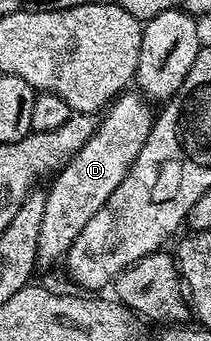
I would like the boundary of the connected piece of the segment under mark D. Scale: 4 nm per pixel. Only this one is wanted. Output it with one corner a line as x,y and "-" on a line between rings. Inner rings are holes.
120,94
100,118
97,131
81,147
48,186
44,218
37,239
36,268
47,269
59,262
75,242
85,224
105,205
137,159
148,138
155,115
152,106
140,95

